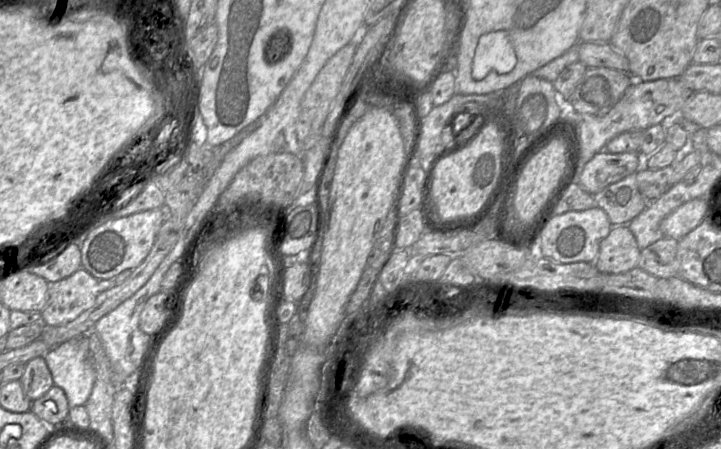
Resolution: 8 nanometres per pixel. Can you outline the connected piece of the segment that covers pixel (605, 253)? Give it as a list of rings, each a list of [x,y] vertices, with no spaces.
[[[627,225],[615,227],[600,242],[594,266],[601,273],[619,274],[638,267],[641,250]]]

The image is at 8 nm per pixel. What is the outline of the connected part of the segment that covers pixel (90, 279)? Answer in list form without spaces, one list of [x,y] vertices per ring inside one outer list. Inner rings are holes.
[[[83,267],[65,279],[49,283],[49,299],[47,305],[41,311],[42,322],[45,326],[67,324],[91,308],[98,294],[98,280]]]

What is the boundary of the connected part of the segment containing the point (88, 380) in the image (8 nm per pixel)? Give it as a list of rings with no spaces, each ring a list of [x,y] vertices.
[[[88,334],[57,345],[43,357],[53,384],[64,391],[69,408],[84,405],[95,382]]]

